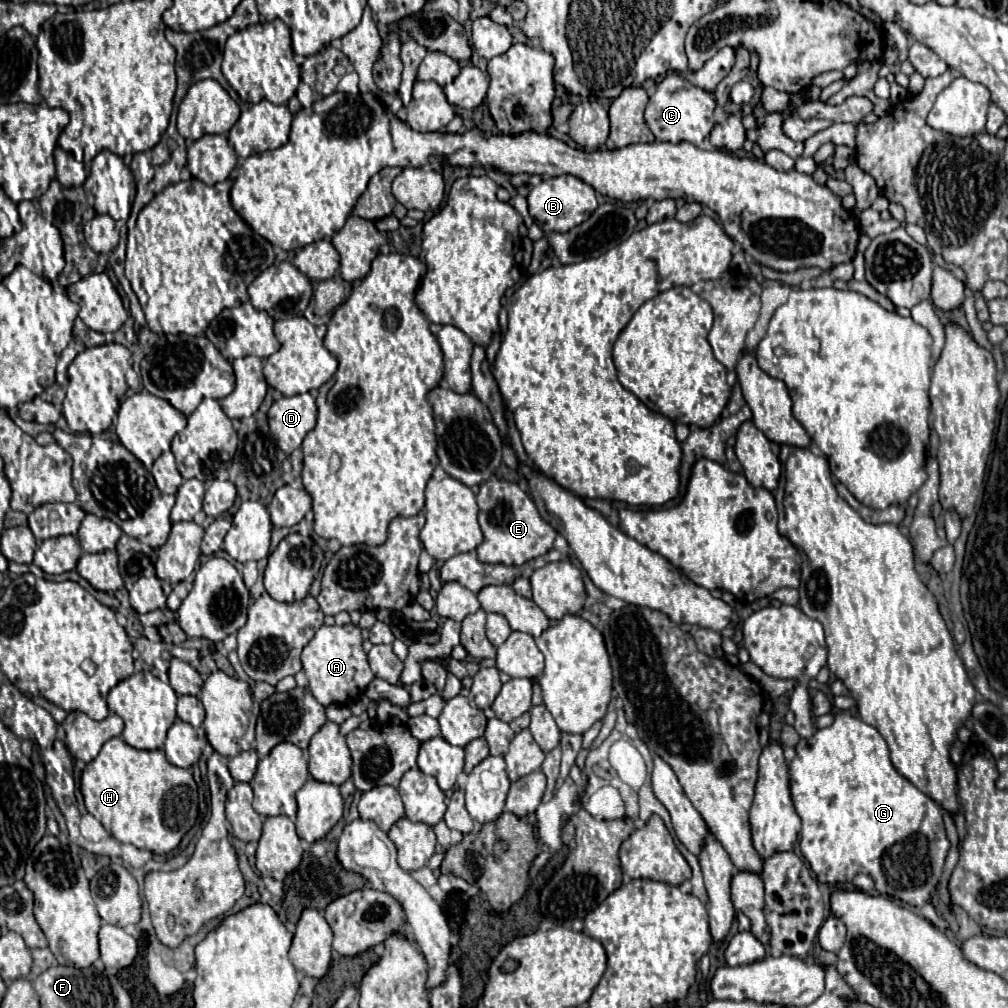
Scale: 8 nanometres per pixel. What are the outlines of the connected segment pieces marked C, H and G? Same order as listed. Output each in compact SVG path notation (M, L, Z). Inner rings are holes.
M672 72L656 86L656 92L650 96L646 112L644 112L644 120L648 128L652 130L652 134L656 136L656 140L660 142L676 144L686 140L700 146L714 126L714 108L716 108L714 94L694 84L688 84L688 80Z
M120 736L110 738L102 746L100 754L86 764L80 776L80 792L84 796L86 810L98 818L118 842L134 844L136 848L150 850L154 854L172 852L198 818L198 790L192 772L172 766L162 750L138 750L128 746Z
M838 712L832 726L816 730L816 734L808 740L800 740L796 752L798 756L790 762L790 788L796 812L802 818L800 850L810 862L810 868L816 872L818 882L842 884L862 872L874 880L874 888L884 896L898 898L916 908L932 902L932 894L940 882L944 860L950 850L942 810L930 796L898 774L890 762L890 752L882 734L858 716Z

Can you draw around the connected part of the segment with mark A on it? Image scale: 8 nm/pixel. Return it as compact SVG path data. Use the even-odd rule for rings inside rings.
M354 624L320 626L314 638L302 650L302 670L310 680L312 694L322 706L330 706L334 702L338 704L354 702L374 680L366 652L362 650L360 628Z

